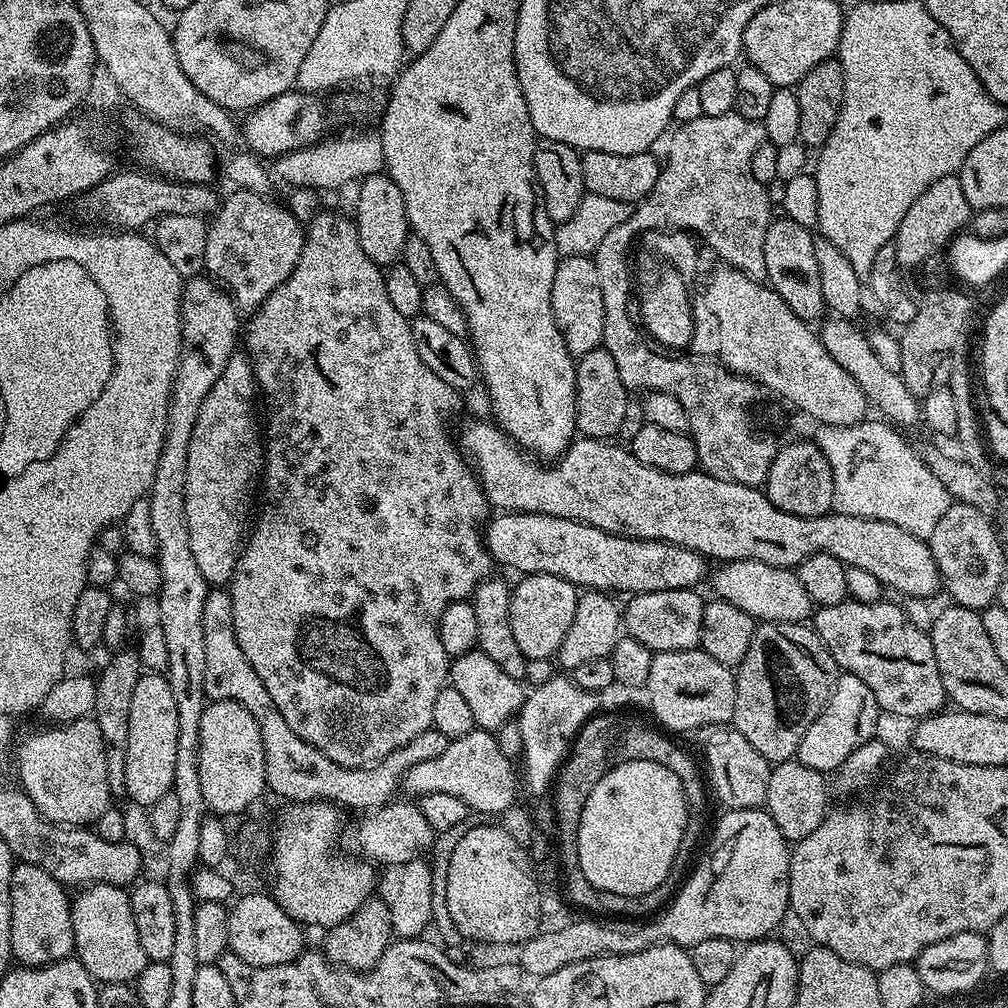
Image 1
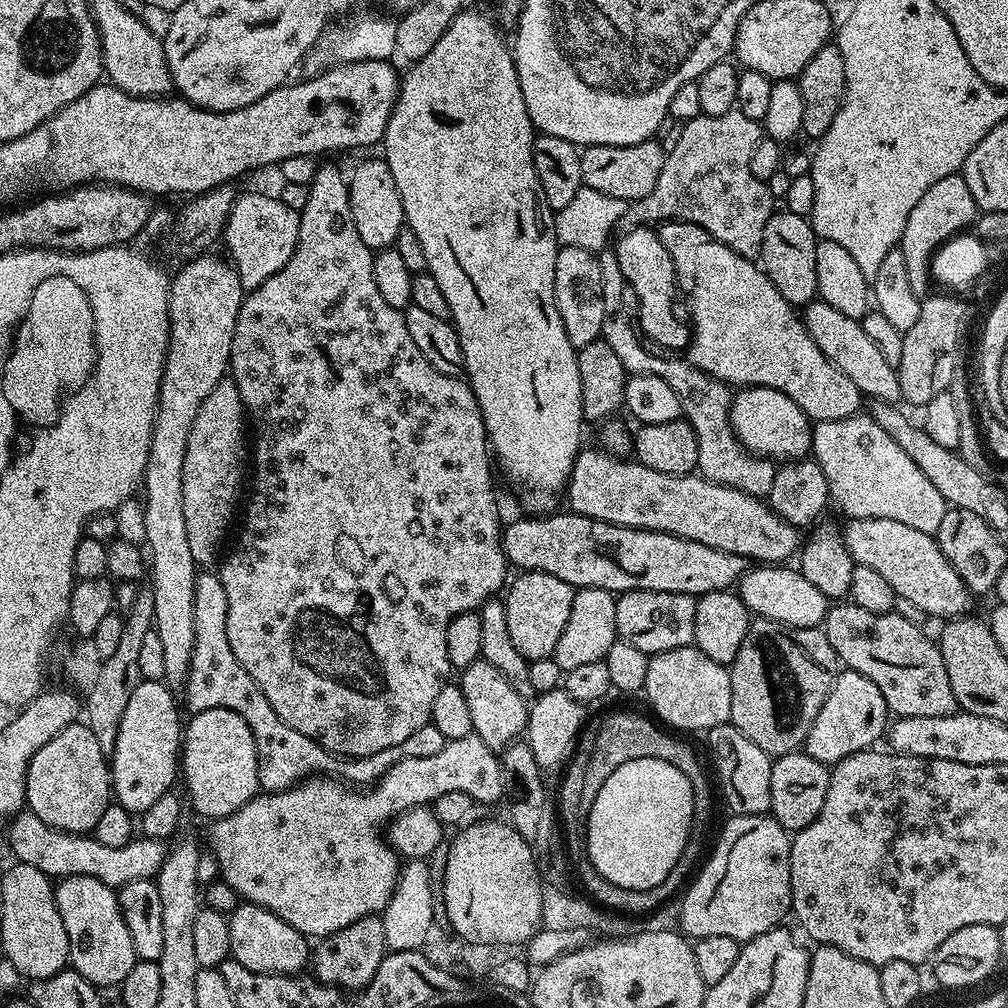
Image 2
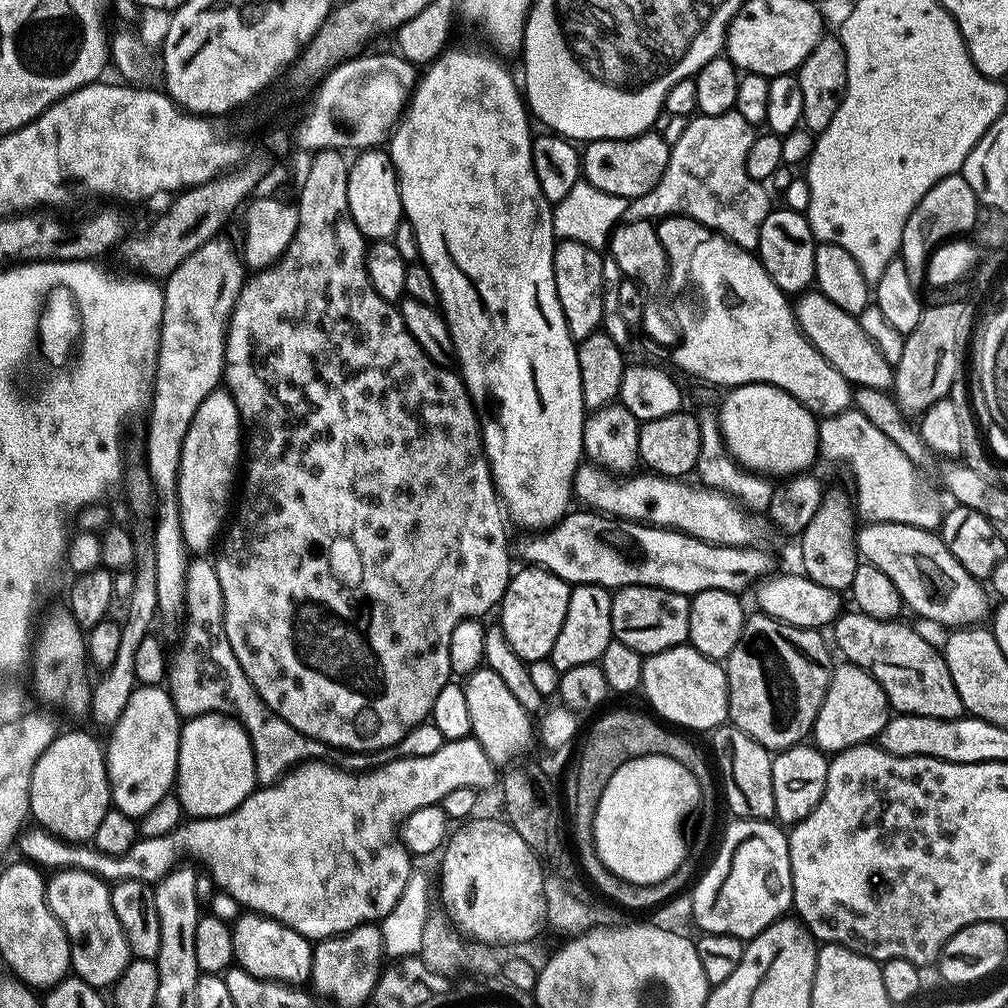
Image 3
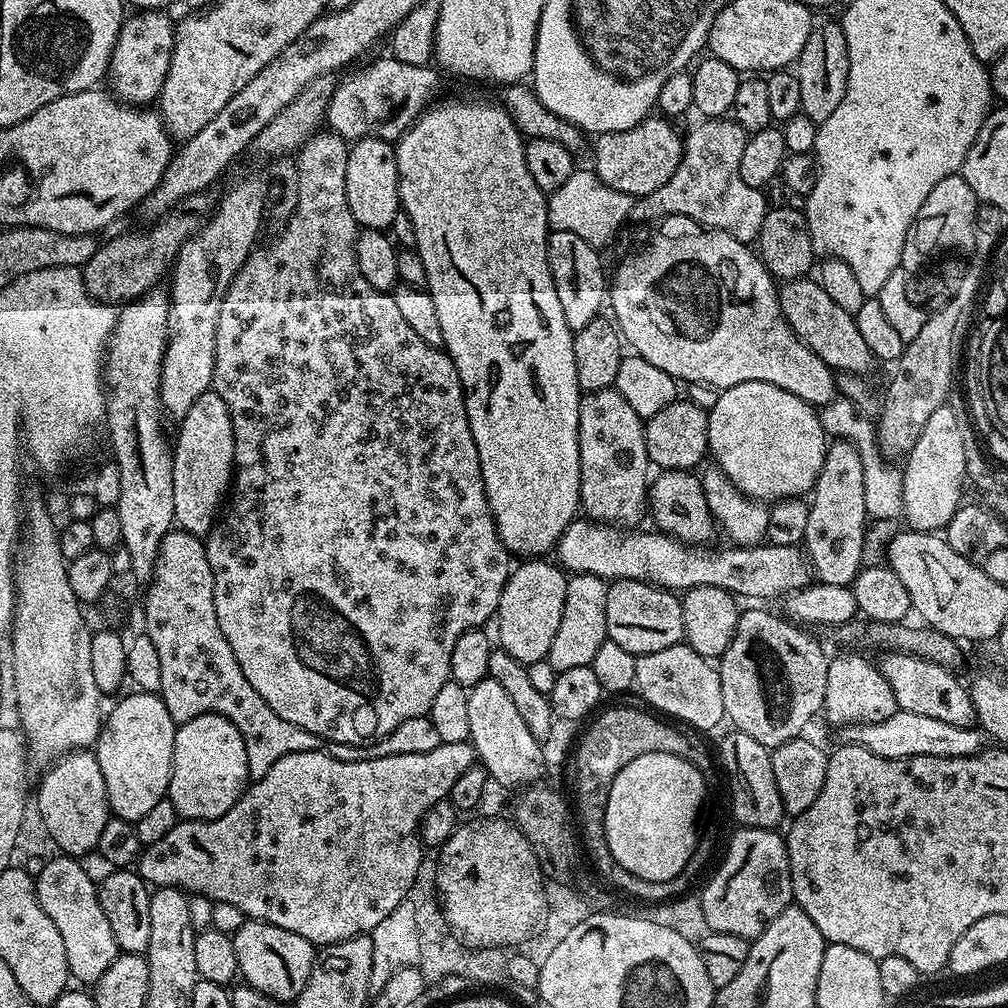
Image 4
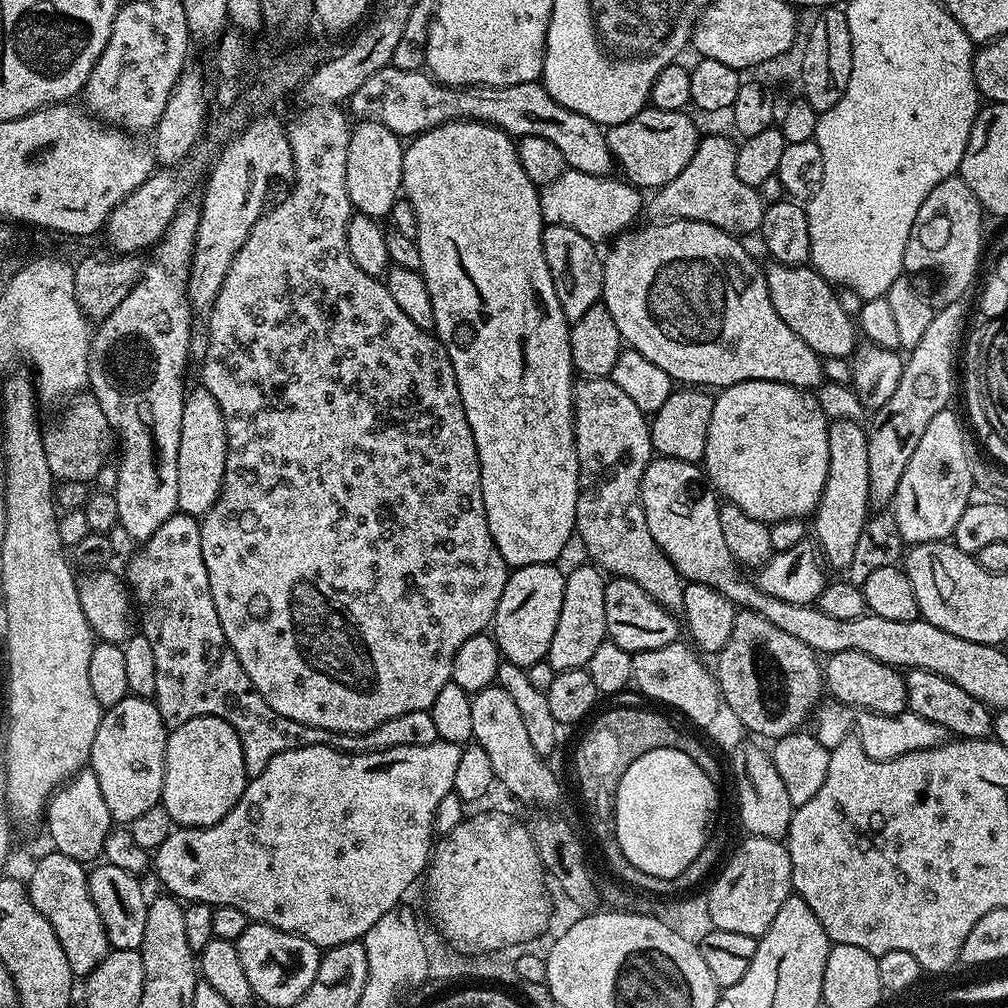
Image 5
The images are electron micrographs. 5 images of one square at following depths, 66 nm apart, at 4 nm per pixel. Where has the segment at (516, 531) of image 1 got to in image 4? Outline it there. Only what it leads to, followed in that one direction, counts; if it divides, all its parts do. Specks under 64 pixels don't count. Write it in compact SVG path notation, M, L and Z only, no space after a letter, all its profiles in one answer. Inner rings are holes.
M577 518L572 521L570 526L566 526L566 530L562 534L562 538L556 543L554 549L555 559L558 561L559 567L561 569L567 570L572 574L591 574L592 576L600 576L606 582L611 582L613 580L646 580L659 587L666 588L669 590L687 590L693 588L694 586L722 586L731 592L733 596L737 598L743 598L743 596L753 596L753 601L764 602L767 596L780 596L779 598L787 597L790 592L797 592L799 588L805 588L807 584L810 583L810 565L808 563L807 555L799 547L788 546L778 546L769 542L756 545L755 548L737 548L735 546L727 546L721 552L711 552L711 547L708 546L689 546L683 544L682 541L674 539L672 536L665 536L663 532L659 530L651 530L652 532L636 532L640 530L628 530L623 534L621 529L607 525L598 524L587 518Z

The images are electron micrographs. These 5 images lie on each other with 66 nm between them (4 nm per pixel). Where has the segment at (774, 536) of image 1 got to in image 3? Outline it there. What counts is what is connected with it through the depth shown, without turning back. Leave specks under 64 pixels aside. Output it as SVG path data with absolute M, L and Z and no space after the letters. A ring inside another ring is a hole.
M584 462L576 472L572 490L575 499L584 503L581 505L613 518L635 520L657 528L670 528L705 540L707 544L743 548L753 543L749 515L723 493L695 483L684 484L688 482L680 478L655 474L636 475L621 479L624 480L622 482L614 482L612 480L615 479L602 474L601 469L594 464ZM868 522L859 529L856 546L861 557L867 563L878 566L878 570L882 570L882 574L889 576L890 582L894 582L894 586L898 586L898 594L902 594L905 605L909 609L913 608L922 619L933 620L936 624L945 624L945 629L948 630L976 626L989 619L989 589L981 581L975 580L966 570L966 566L962 566L962 562L958 562L958 558L954 558L954 554L950 554L950 550L944 545L943 538L935 531L909 524Z

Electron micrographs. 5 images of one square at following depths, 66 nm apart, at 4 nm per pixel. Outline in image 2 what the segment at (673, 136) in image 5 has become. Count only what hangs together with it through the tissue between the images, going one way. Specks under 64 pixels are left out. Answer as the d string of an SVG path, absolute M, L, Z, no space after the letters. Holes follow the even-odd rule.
M655 139L643 140L630 146L606 146L605 144L590 144L581 151L582 185L590 190L598 190L598 194L610 194L610 198L622 198L626 201L641 200L654 190L658 182L658 174L662 174L665 149L656 145Z

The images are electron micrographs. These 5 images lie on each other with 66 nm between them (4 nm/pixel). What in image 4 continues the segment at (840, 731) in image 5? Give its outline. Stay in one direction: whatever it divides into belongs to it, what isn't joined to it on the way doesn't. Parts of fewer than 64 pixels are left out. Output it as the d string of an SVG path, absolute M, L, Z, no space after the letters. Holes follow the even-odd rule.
M899 710L877 724L849 724L843 732L845 741L858 743L887 760L905 760L911 756L962 758L973 756L986 744L986 737L979 727L950 726L950 722L941 722L939 718L926 718L923 714Z

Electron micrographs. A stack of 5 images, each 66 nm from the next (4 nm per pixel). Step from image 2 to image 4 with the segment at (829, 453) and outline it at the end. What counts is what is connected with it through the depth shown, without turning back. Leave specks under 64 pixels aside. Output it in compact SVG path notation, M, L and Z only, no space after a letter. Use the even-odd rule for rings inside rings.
M833 398L819 409L820 421L825 433L837 440L851 440L862 454L862 470L866 474L866 510L873 521L892 520L904 510L902 502L902 472L899 467L891 468L876 442L876 430L873 421L861 416L849 400ZM888 463L888 464L887 464Z

